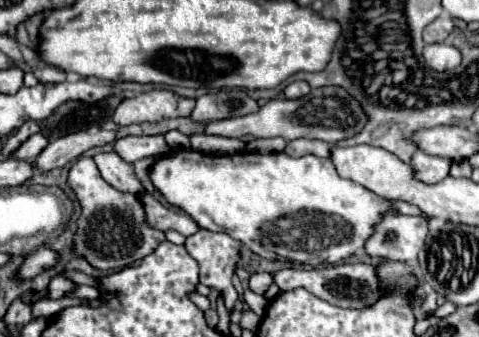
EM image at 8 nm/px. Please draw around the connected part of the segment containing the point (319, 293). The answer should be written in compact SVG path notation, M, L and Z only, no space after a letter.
M341 263L341 265L327 265L327 267L313 267L313 269L279 269L273 275L273 281L279 285L281 291L289 291L289 289L297 289L303 287L309 293L313 293L315 297L343 307L343 309L361 309L367 307L371 303L375 303L381 295L379 287L377 287L377 275L375 275L375 265L351 265L351 263Z

